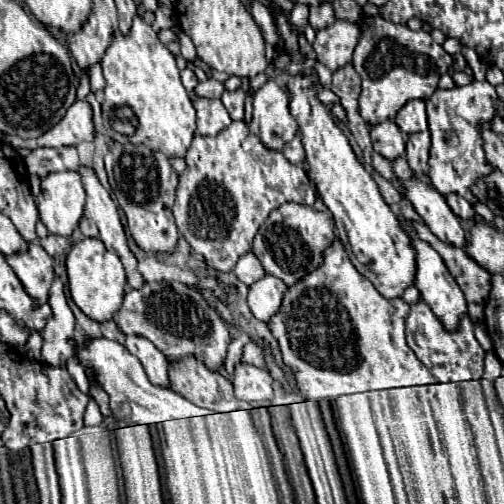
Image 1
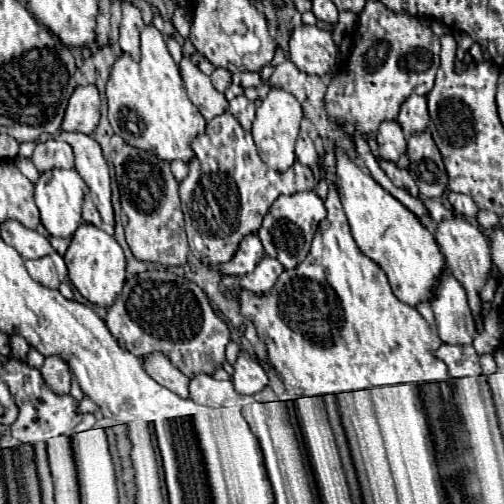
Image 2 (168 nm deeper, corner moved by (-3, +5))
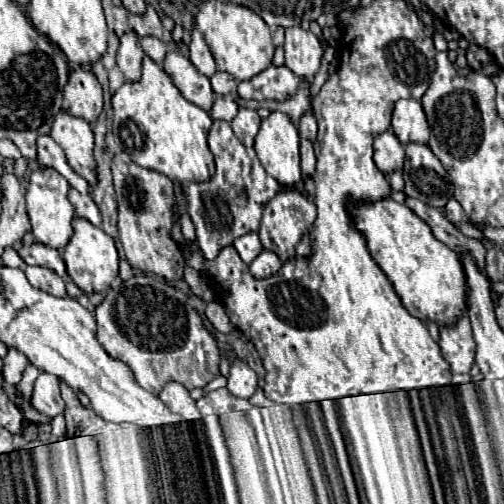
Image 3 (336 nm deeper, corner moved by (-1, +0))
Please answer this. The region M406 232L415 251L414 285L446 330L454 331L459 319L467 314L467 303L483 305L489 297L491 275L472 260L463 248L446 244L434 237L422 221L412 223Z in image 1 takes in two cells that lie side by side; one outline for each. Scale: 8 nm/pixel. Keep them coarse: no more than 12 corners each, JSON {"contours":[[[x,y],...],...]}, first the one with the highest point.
{"contours":[[[422,221],[410,226],[440,254],[467,303],[483,305],[489,272],[463,248],[434,237]],[[406,228],[420,297],[446,330],[467,300],[442,257]]]}

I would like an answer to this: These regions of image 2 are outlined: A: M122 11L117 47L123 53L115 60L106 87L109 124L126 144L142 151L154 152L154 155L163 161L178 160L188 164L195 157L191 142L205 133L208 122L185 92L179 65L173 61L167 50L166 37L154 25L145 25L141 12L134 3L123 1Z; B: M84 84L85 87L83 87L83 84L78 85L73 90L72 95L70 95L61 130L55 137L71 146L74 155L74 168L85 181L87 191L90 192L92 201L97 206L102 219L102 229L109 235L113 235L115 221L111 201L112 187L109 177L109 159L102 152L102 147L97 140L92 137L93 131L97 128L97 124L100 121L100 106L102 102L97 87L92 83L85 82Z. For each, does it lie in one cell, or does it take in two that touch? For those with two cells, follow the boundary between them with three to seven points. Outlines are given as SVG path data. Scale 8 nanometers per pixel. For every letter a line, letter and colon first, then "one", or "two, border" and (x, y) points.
A: two, border (145, 25), (139, 33), (139, 58), (135, 61), (127, 53), (122, 54)
B: two, border (61, 130), (75, 130), (91, 134)

